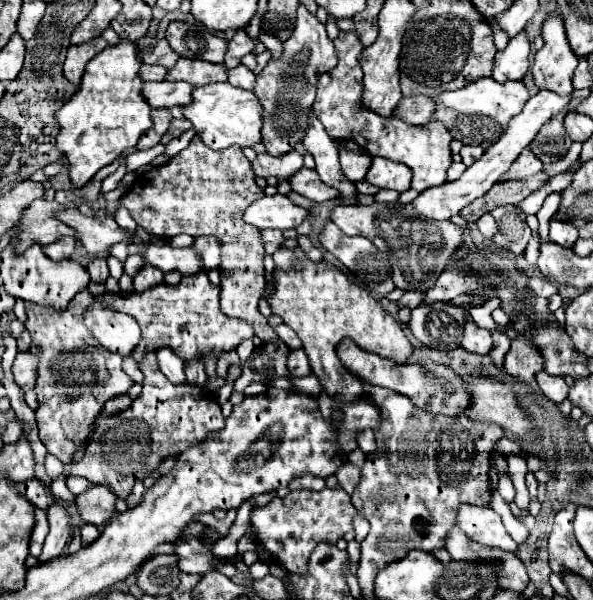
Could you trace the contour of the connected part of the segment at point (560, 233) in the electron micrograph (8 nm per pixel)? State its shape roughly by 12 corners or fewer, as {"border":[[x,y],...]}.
{"border":[[551,217],[549,239],[563,247],[573,247],[577,227]]}

